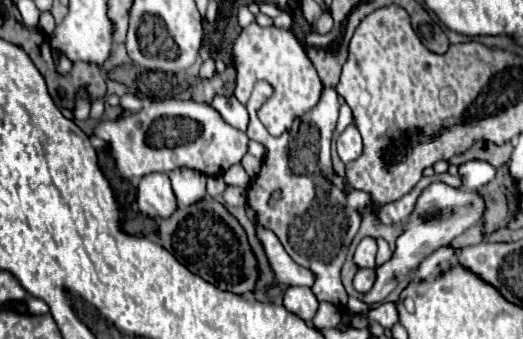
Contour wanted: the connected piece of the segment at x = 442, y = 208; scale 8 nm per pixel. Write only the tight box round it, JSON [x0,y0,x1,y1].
[363,182,485,304]

